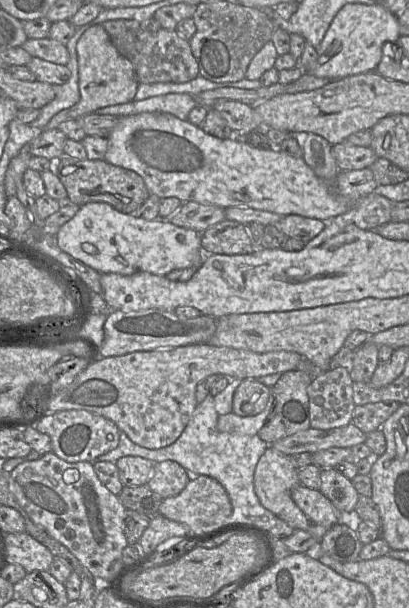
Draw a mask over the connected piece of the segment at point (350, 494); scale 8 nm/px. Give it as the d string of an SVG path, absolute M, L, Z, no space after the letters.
M334 468L322 469L320 479L320 492L331 501L341 514L354 511L359 494L351 480Z

